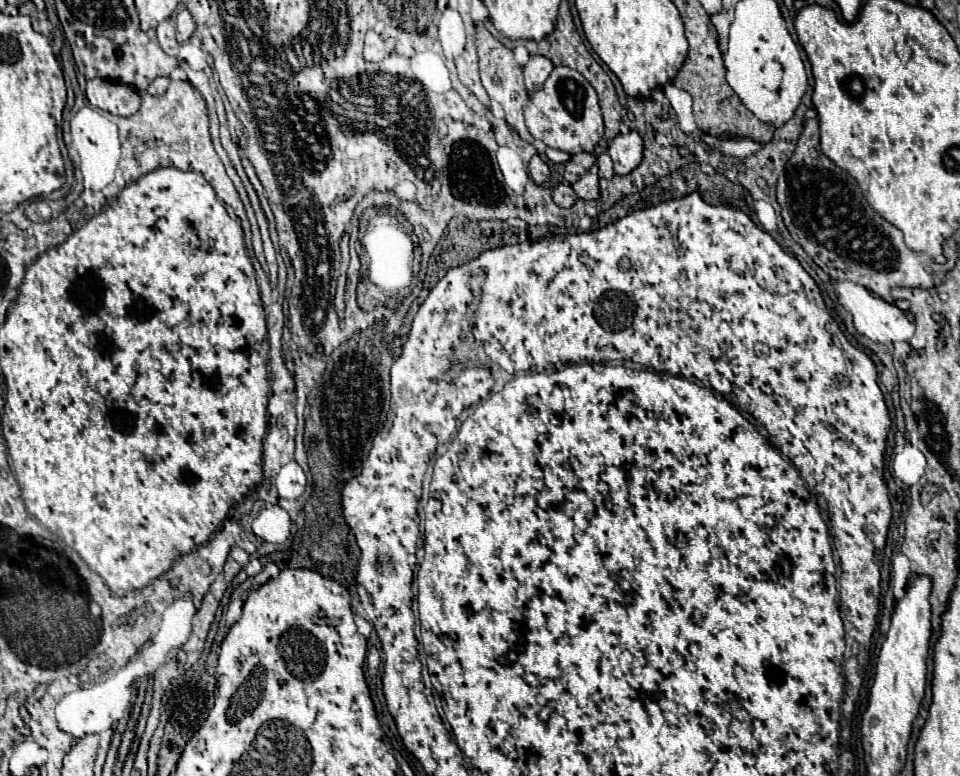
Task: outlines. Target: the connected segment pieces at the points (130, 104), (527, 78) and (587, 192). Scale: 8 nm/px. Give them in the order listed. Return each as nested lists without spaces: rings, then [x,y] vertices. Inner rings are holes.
[[[92,78],[86,82],[86,98],[92,106],[116,116],[132,116],[140,110],[140,92],[124,82]]]
[[[530,56],[530,60],[524,66],[524,82],[528,88],[528,94],[532,94],[534,90],[542,88],[542,82],[548,78],[548,74],[552,72],[554,64],[550,62],[550,58],[546,56]]]
[[[594,164],[576,184],[572,184],[572,188],[574,188],[576,196],[582,200],[598,198],[600,196],[600,192],[598,192],[598,166]]]

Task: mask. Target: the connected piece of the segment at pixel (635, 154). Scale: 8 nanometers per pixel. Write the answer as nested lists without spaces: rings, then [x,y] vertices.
[[[638,132],[618,134],[608,142],[608,154],[614,162],[616,174],[632,172],[642,160],[642,138]]]

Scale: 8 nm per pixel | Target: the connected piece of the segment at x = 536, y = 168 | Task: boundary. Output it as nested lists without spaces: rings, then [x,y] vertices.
[[[532,156],[530,164],[528,164],[528,172],[530,172],[530,178],[532,178],[536,184],[544,184],[544,182],[550,178],[548,164],[546,164],[540,156]]]

